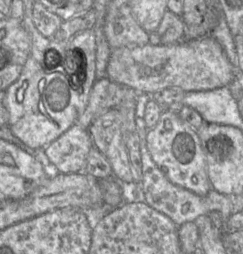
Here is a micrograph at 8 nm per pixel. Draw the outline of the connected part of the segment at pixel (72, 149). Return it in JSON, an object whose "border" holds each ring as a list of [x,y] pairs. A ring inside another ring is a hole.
{"border":[[[74,124],[43,149],[60,174],[75,174],[83,172],[92,147],[93,142],[89,130]]]}

